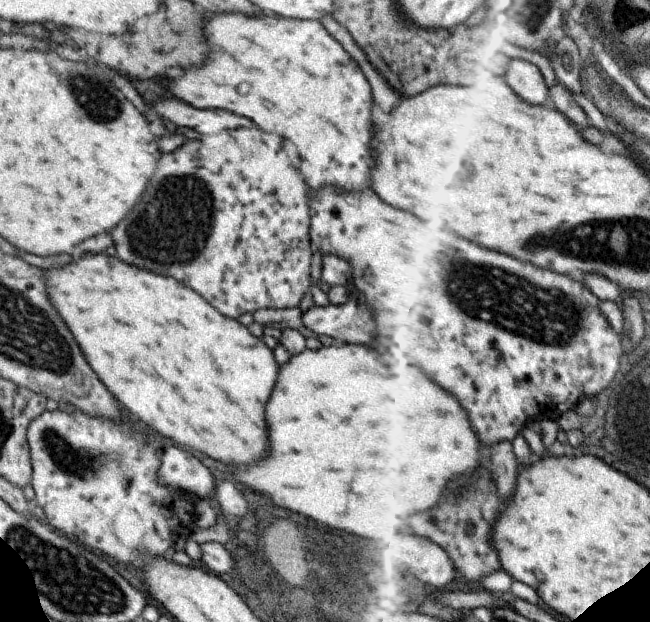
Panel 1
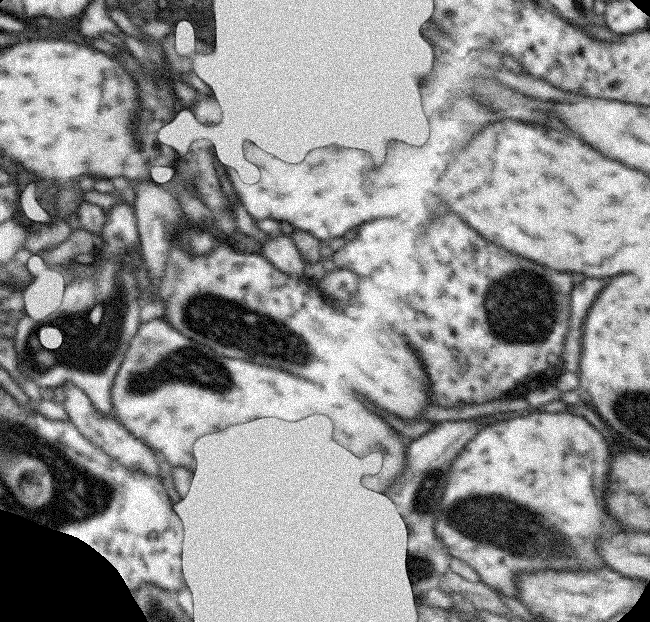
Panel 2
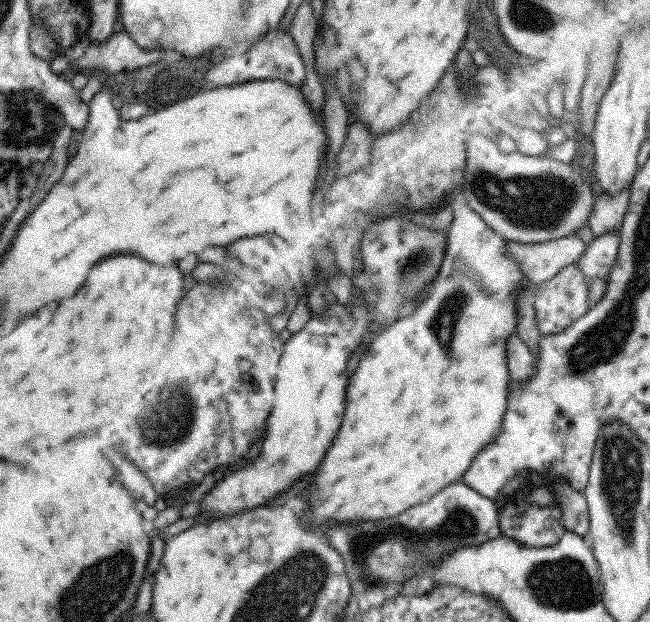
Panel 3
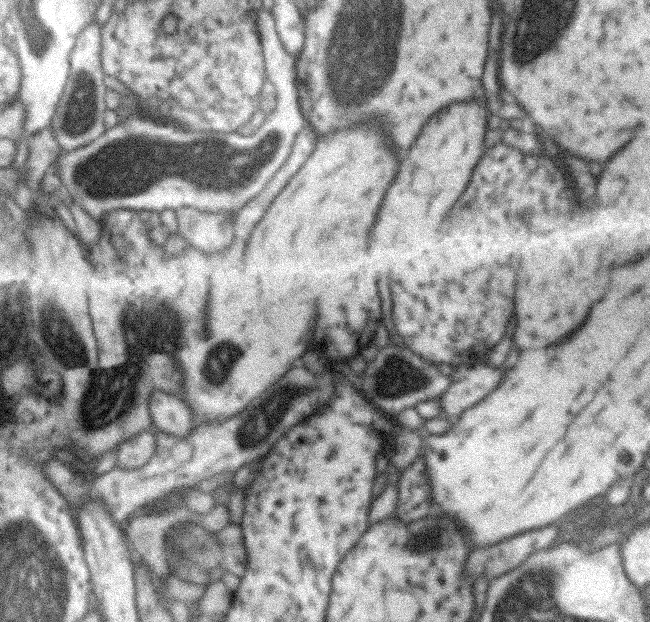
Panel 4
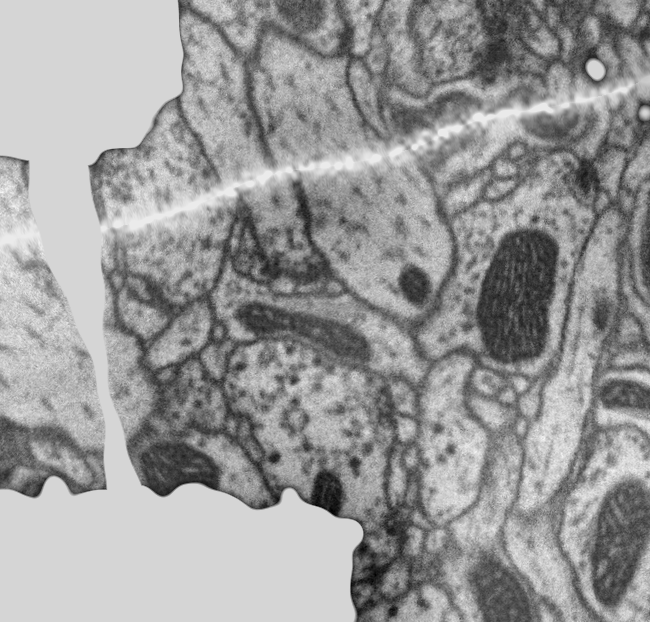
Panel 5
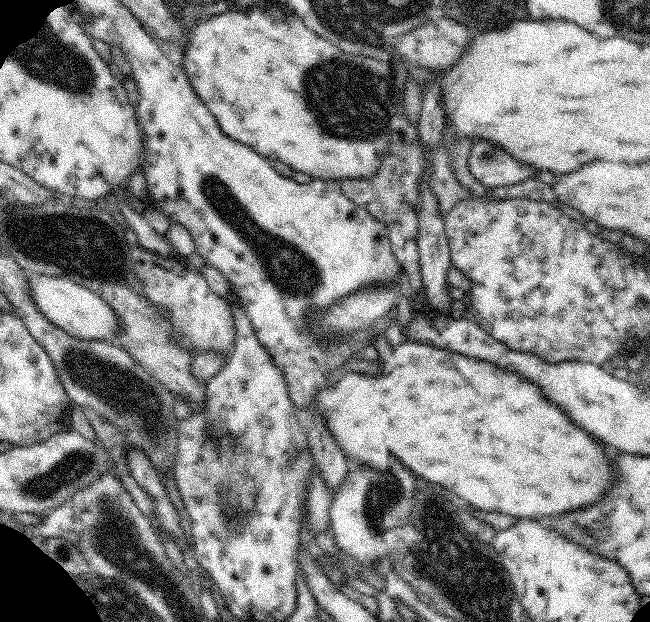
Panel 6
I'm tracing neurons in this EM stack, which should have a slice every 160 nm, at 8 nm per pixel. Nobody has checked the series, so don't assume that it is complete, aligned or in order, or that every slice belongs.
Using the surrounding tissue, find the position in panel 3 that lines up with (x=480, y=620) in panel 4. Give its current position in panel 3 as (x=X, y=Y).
(x=278, y=30)

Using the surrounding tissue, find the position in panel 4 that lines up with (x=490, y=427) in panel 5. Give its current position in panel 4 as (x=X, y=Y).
(x=159, y=490)

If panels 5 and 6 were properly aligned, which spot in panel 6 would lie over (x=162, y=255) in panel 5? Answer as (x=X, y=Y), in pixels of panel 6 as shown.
(x=496, y=228)

